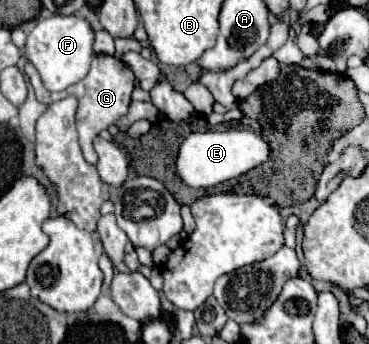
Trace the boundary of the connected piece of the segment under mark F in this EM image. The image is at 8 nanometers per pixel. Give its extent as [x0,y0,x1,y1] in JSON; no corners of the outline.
[24,16,94,92]

